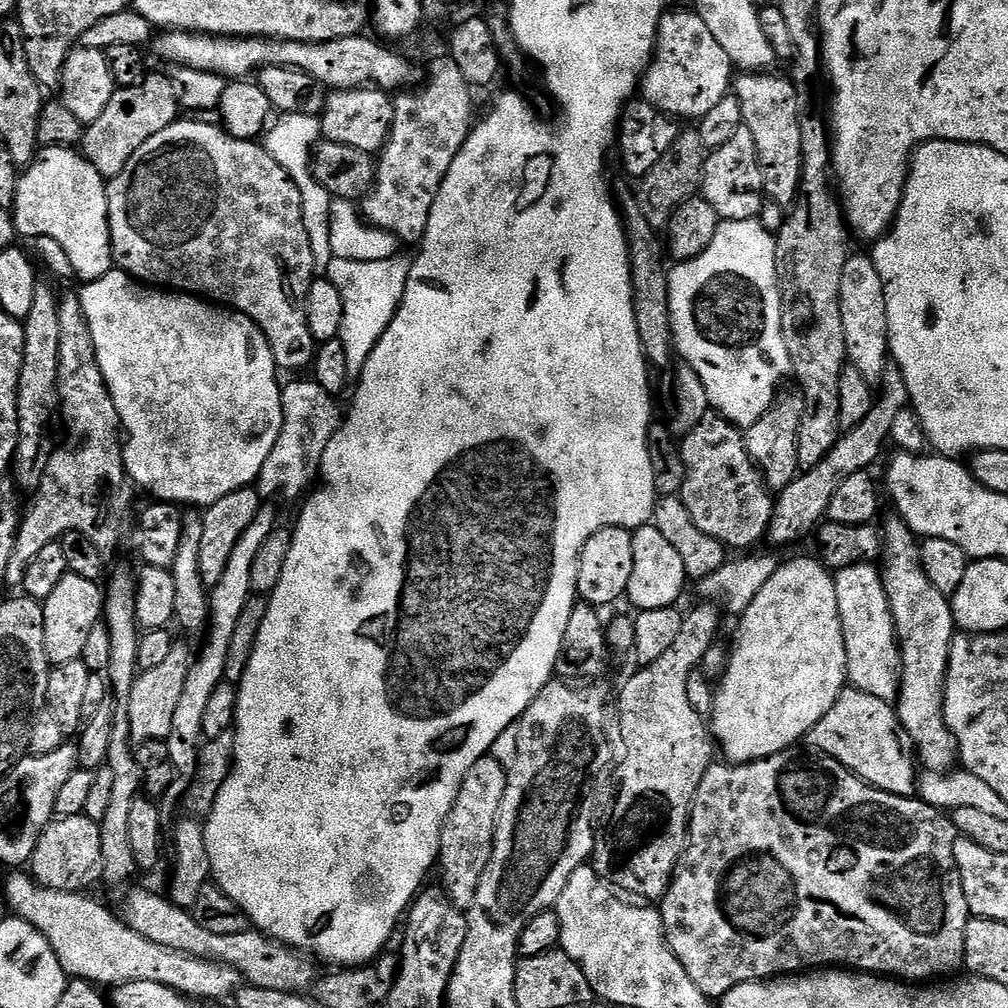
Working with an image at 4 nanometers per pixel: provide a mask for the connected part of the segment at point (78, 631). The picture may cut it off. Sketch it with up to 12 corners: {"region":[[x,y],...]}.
{"region":[[69,571],[42,603],[49,665],[79,660],[104,588]]}

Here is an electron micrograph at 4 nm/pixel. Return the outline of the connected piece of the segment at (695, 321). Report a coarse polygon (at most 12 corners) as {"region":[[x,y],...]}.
{"region":[[721,220],[668,274],[675,351],[746,430],[792,372],[775,235]]}

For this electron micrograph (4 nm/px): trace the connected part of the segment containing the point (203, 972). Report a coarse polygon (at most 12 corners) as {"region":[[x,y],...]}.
{"region":[[11,875],[65,977],[231,997],[238,970],[142,938],[91,895]]}

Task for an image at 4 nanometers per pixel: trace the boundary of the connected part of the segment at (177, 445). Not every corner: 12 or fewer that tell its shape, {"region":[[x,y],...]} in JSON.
{"region":[[110,271],[78,295],[157,501],[255,485],[284,422],[266,334]]}

